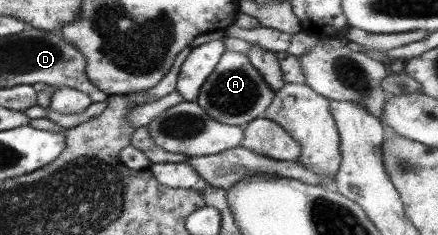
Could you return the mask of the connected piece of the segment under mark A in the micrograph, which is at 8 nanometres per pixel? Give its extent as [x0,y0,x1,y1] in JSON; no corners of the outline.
[196,51,274,126]

